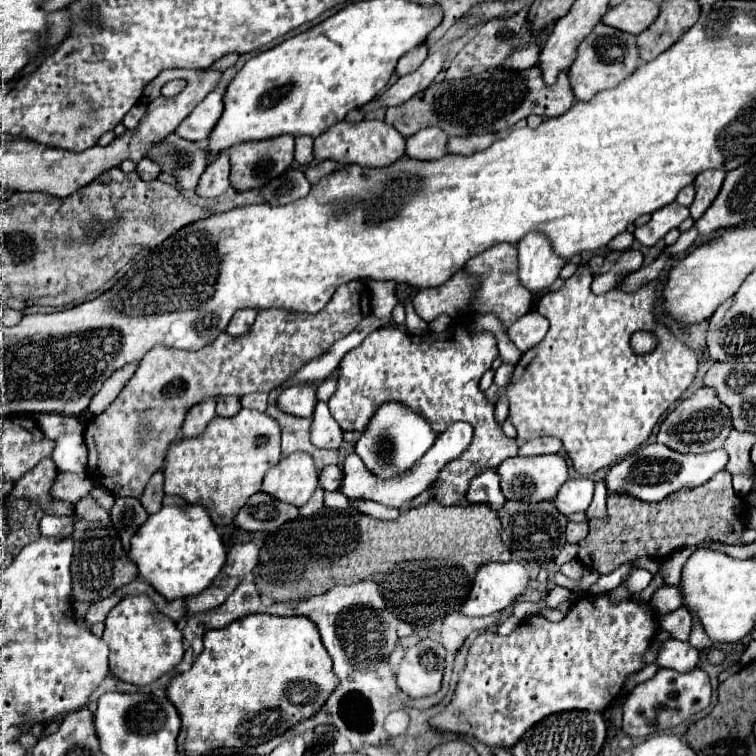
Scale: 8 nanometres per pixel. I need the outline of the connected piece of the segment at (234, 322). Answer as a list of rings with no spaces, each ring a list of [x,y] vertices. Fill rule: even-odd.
[[[253,308],[237,310],[237,312],[233,314],[229,326],[227,326],[227,332],[229,332],[231,336],[241,336],[241,334],[245,334],[245,332],[251,328],[251,324],[255,322],[255,316],[257,316],[257,310],[253,310]]]

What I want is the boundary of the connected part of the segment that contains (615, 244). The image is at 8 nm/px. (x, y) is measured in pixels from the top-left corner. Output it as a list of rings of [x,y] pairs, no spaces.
[[[621,232],[619,236],[615,236],[615,238],[607,244],[607,250],[623,252],[623,250],[629,250],[631,244],[633,244],[633,234],[631,234],[631,232]]]

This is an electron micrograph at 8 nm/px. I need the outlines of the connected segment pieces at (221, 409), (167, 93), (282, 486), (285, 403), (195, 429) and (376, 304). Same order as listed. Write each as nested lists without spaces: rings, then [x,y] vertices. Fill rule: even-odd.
[[[219,396],[217,398],[217,416],[235,416],[241,410],[237,396]]]
[[[171,80],[171,82],[167,82],[167,84],[163,86],[161,94],[163,94],[165,98],[173,98],[173,96],[177,96],[183,88],[185,88],[185,82],[183,82],[183,80]]]
[[[293,452],[265,474],[261,490],[299,508],[313,496],[317,486],[319,470],[313,458],[305,452]]]
[[[307,382],[295,384],[279,394],[277,404],[281,410],[287,410],[287,414],[309,418],[317,404],[317,388]]]
[[[205,398],[203,402],[195,404],[185,418],[183,436],[197,436],[205,430],[205,426],[215,418],[215,398]]]
[[[369,282],[371,288],[371,308],[373,316],[379,318],[381,326],[391,326],[391,310],[397,304],[395,298],[395,282]]]

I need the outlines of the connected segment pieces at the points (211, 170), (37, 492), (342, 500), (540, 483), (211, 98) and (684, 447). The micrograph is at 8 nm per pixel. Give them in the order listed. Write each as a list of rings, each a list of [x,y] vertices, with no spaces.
[[[225,150],[217,156],[217,160],[213,160],[207,166],[203,176],[199,178],[199,186],[195,192],[203,198],[217,198],[219,194],[223,194],[231,186],[229,172],[231,172],[231,164],[229,164],[229,154]]]
[[[43,458],[33,470],[29,470],[21,480],[15,482],[9,498],[25,498],[33,506],[41,508],[45,514],[55,516],[71,516],[69,502],[59,502],[59,498],[51,496],[51,486],[57,478],[55,462],[51,458]]]
[[[337,490],[337,492],[325,492],[325,506],[327,506],[327,508],[345,510],[345,508],[349,508],[349,500],[347,500],[347,496],[343,496],[339,490]]]
[[[545,454],[545,456],[529,456],[529,458],[507,458],[497,466],[497,472],[501,476],[501,490],[507,500],[519,500],[519,502],[541,502],[541,500],[553,500],[561,484],[569,478],[567,476],[567,464],[565,458],[559,454]]]
[[[209,92],[207,98],[195,106],[195,110],[189,114],[189,118],[185,118],[179,128],[177,134],[185,140],[193,140],[193,142],[205,142],[209,138],[209,134],[213,132],[213,126],[217,124],[217,120],[221,118],[225,106],[223,106],[223,94],[219,92]]]
[[[703,386],[697,392],[693,392],[689,398],[685,398],[681,404],[677,404],[673,412],[669,412],[669,416],[663,420],[659,428],[657,442],[677,452],[697,452],[699,454],[699,452],[721,448],[731,430],[733,430],[733,424],[731,424],[729,408],[721,400],[717,400],[717,392],[713,388]]]

